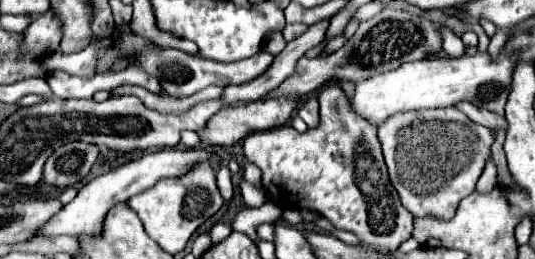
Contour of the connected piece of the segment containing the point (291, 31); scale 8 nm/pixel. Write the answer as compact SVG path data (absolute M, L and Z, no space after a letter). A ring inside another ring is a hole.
M301 23L296 24L287 24L286 27L282 30L284 39L286 42L294 40L296 37L299 37L308 29L308 26Z

